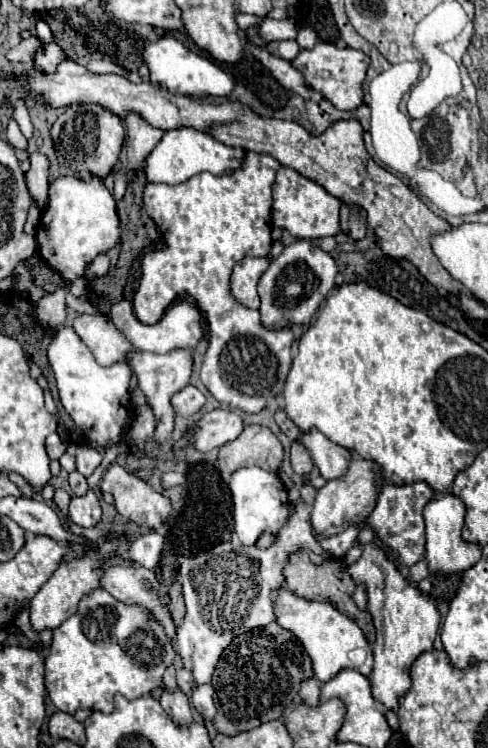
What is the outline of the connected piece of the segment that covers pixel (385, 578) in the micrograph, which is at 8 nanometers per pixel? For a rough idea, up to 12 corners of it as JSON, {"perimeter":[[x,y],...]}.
{"perimeter":[[364,546],[348,564],[376,628],[372,696],[386,710],[432,650],[434,600]]}

